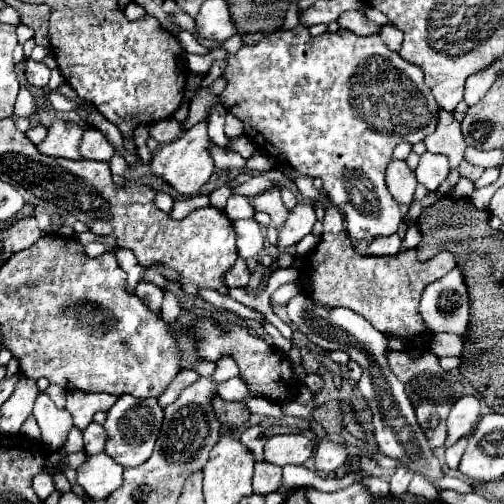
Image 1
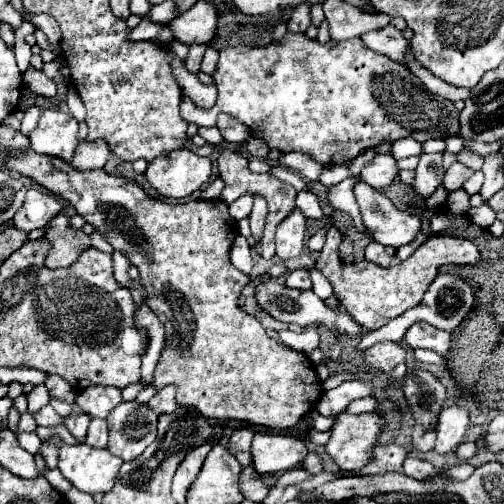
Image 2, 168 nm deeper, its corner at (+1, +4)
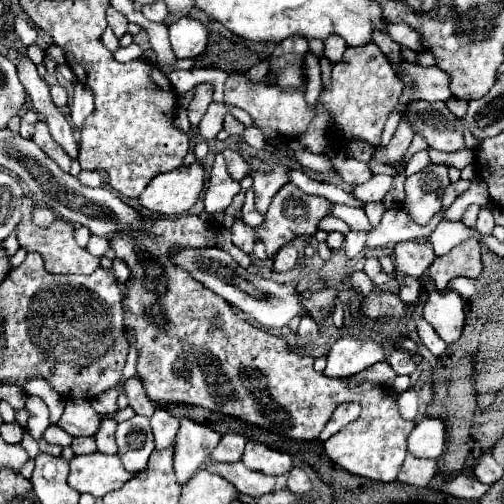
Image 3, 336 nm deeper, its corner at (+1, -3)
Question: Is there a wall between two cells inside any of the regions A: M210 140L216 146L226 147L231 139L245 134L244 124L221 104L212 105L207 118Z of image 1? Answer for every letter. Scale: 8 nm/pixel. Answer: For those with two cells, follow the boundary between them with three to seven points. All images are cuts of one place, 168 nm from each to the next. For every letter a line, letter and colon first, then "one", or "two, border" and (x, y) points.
A: two, border (227, 112), (224, 115), (222, 130), (229, 140)

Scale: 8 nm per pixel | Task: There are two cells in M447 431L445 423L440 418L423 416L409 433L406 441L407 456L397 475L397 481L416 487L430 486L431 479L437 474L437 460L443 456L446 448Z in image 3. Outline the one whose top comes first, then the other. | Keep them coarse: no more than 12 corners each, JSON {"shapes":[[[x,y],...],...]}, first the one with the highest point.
{"shapes":[[[423,416],[409,433],[407,452],[438,460],[447,431],[440,418]],[[407,454],[397,481],[430,486],[437,460]]]}

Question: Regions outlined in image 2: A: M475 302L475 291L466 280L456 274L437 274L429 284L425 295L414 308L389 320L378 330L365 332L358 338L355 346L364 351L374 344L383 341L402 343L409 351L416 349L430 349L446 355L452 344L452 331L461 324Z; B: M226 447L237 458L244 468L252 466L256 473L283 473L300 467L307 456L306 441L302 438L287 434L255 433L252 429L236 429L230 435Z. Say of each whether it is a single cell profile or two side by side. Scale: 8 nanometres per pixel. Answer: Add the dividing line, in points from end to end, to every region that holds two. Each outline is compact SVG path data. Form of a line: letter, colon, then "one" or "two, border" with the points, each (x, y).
A: two, border (451, 331), (435, 327), (424, 321), (416, 321), (404, 332), (401, 339), (402, 342)
B: two, border (256, 433), (249, 445), (252, 465)

